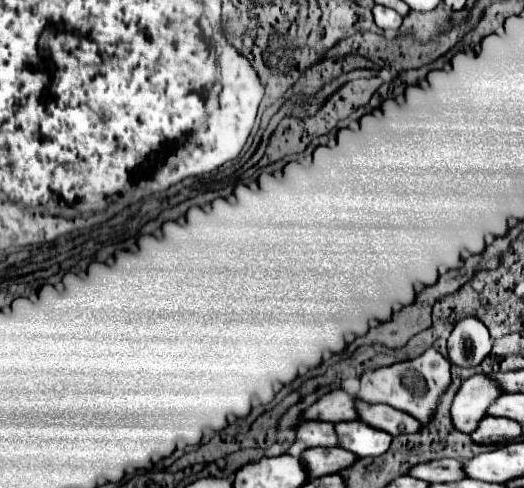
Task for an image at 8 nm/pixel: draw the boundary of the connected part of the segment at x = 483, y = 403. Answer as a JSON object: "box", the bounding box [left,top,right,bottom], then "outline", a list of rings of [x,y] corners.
{"box":[451,374,505,434],"outline":[[[475,374],[465,380],[451,406],[453,424],[457,426],[457,430],[471,434],[487,416],[489,406],[503,394],[505,390],[501,388],[501,384],[489,378],[489,374]]]}

